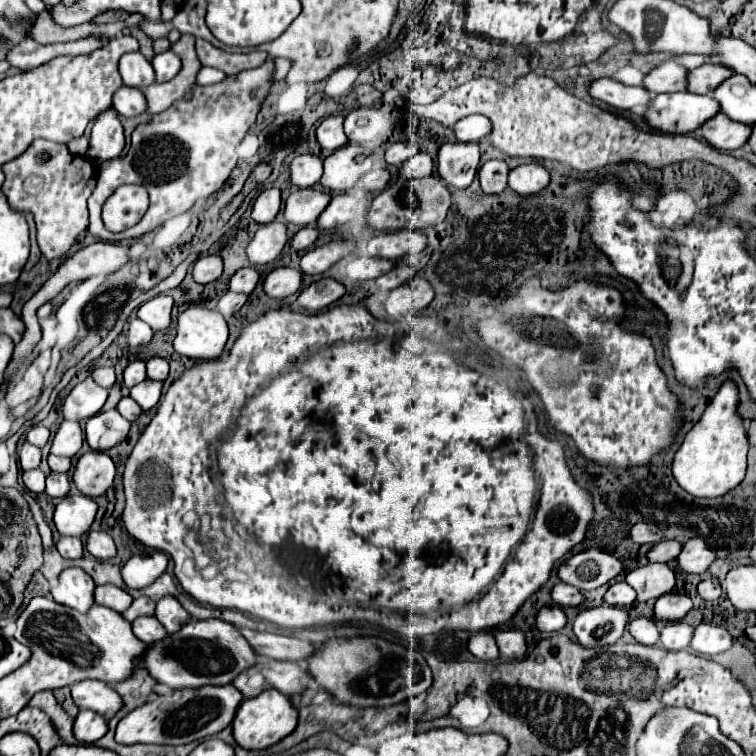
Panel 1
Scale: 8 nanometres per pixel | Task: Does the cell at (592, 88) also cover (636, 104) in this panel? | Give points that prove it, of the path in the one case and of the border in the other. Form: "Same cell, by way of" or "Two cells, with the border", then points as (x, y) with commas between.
Same cell, by way of (619, 94)

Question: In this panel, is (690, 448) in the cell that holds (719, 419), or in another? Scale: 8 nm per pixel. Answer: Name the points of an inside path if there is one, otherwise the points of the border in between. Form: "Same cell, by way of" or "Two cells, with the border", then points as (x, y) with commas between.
Same cell, by way of (708, 432)

